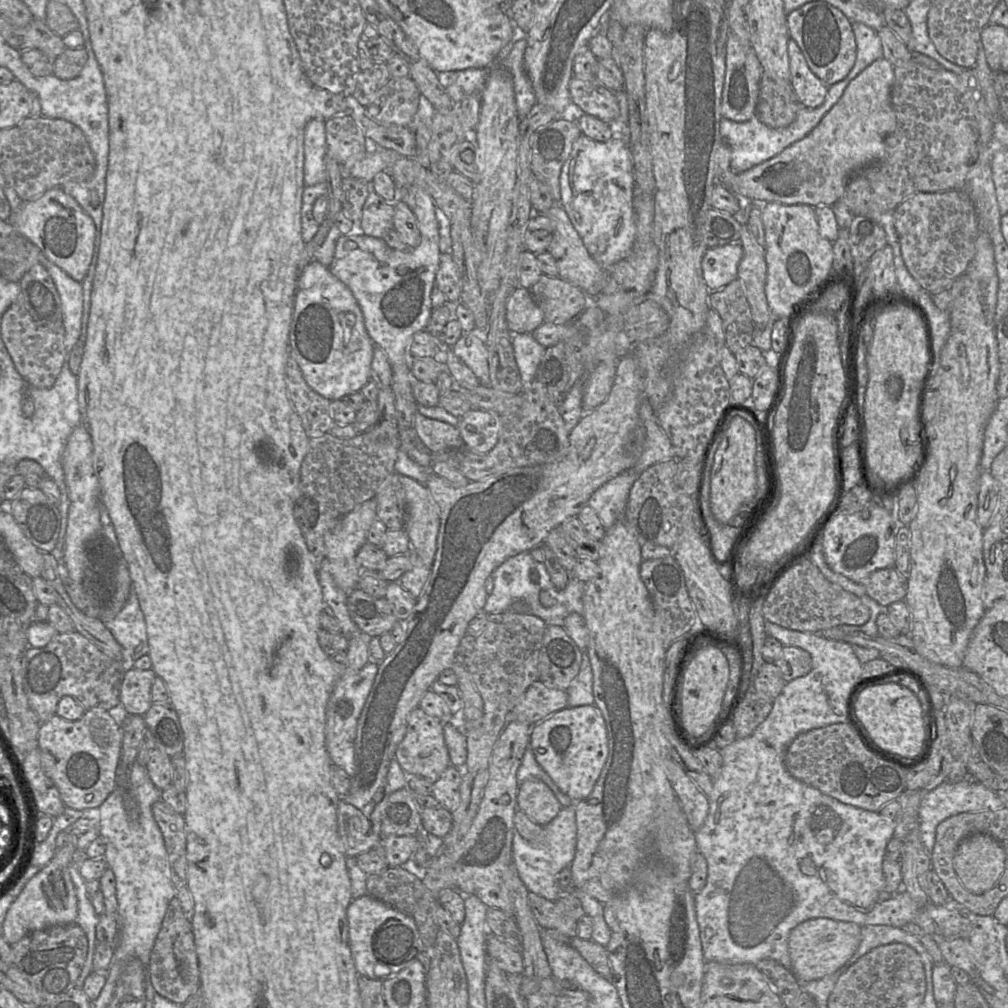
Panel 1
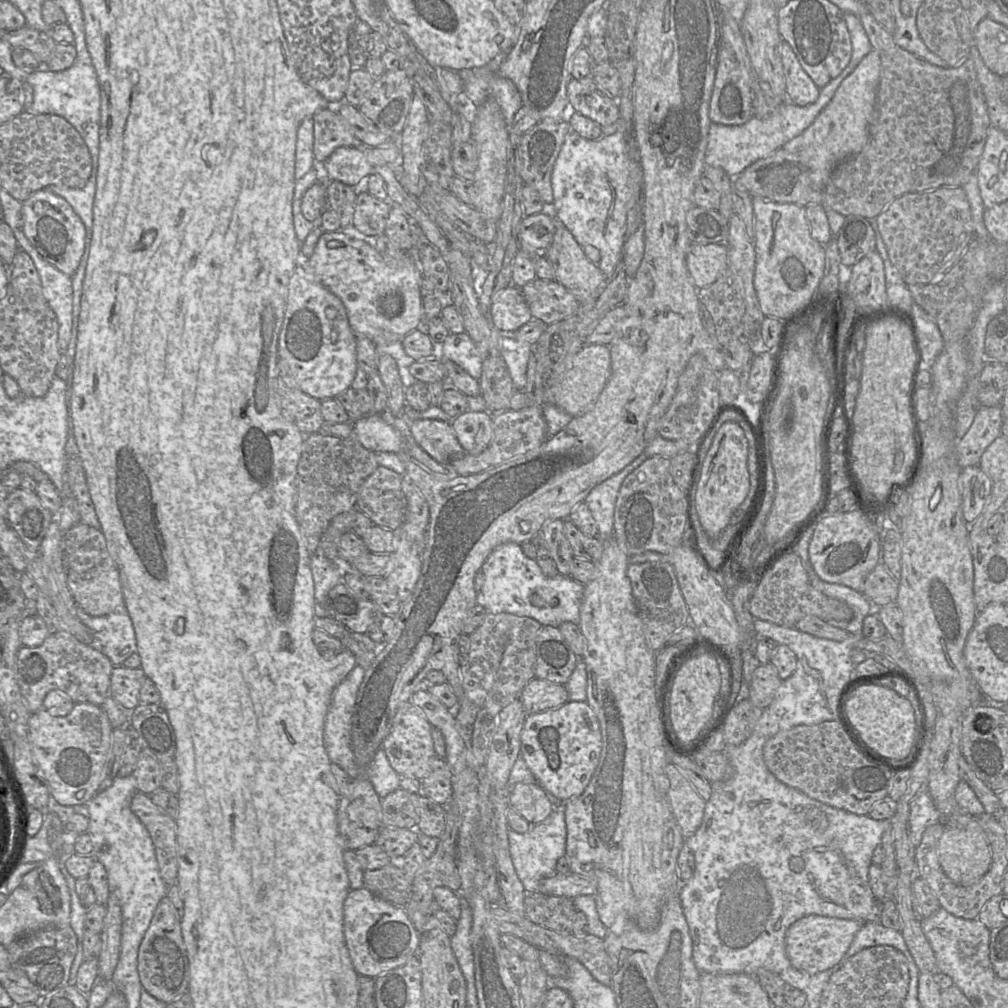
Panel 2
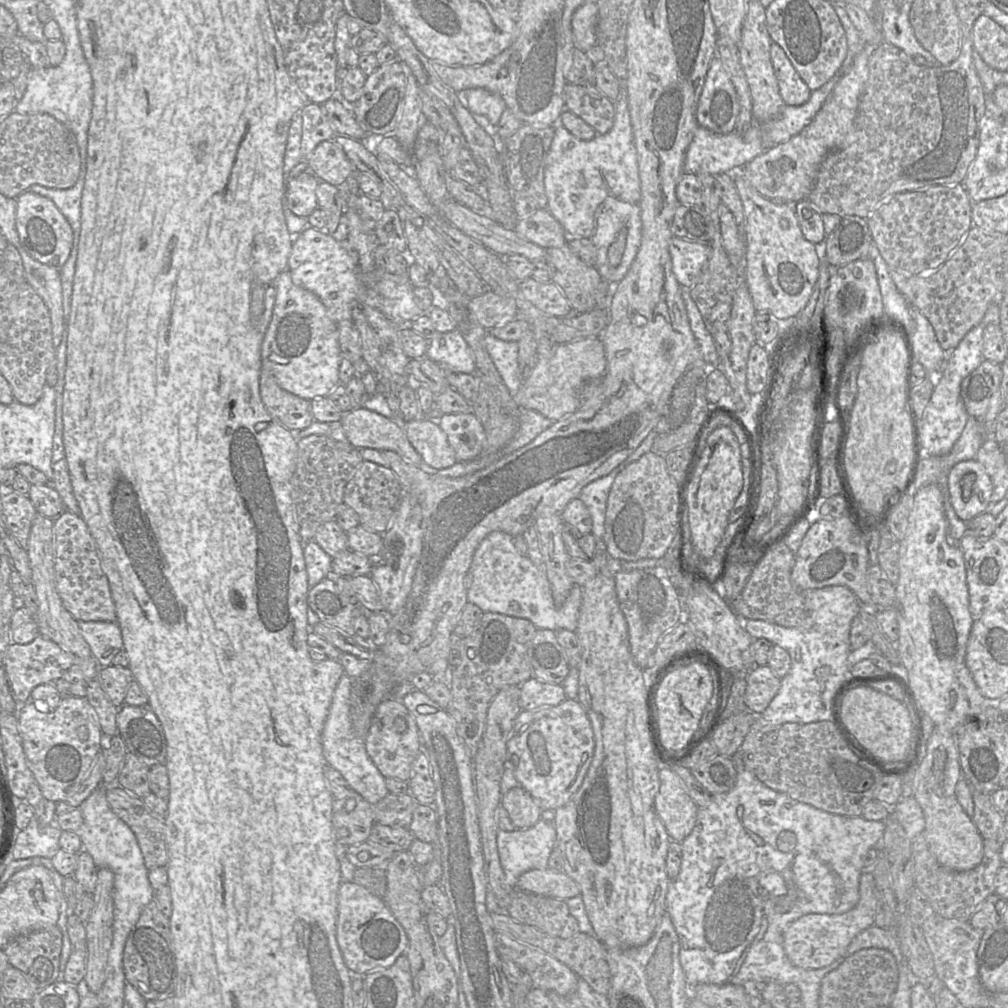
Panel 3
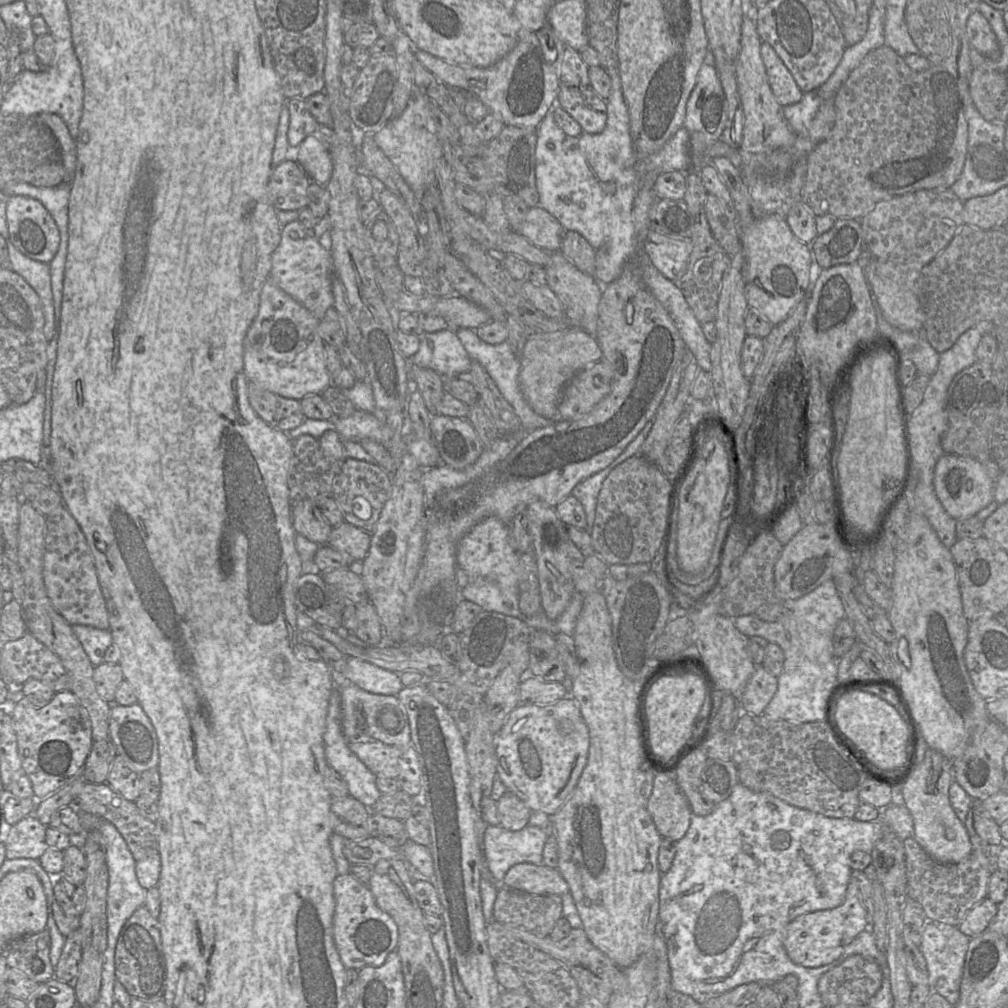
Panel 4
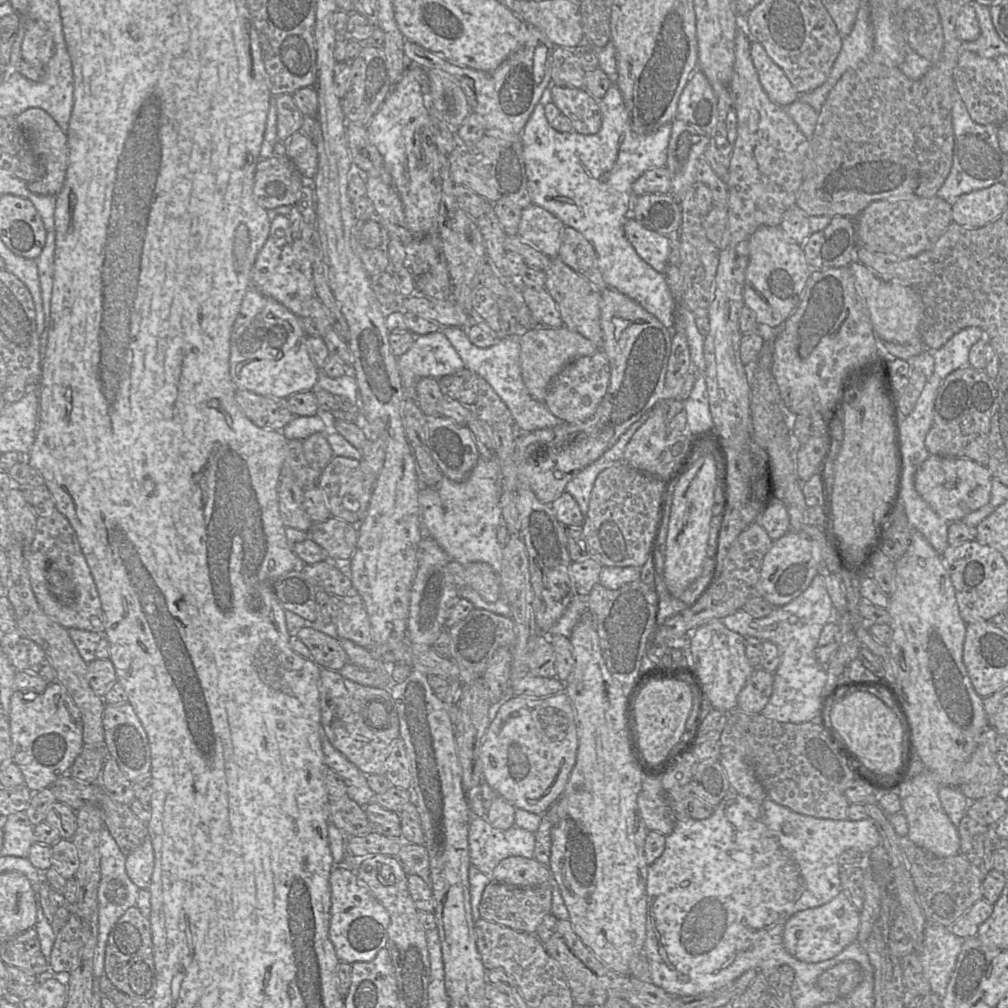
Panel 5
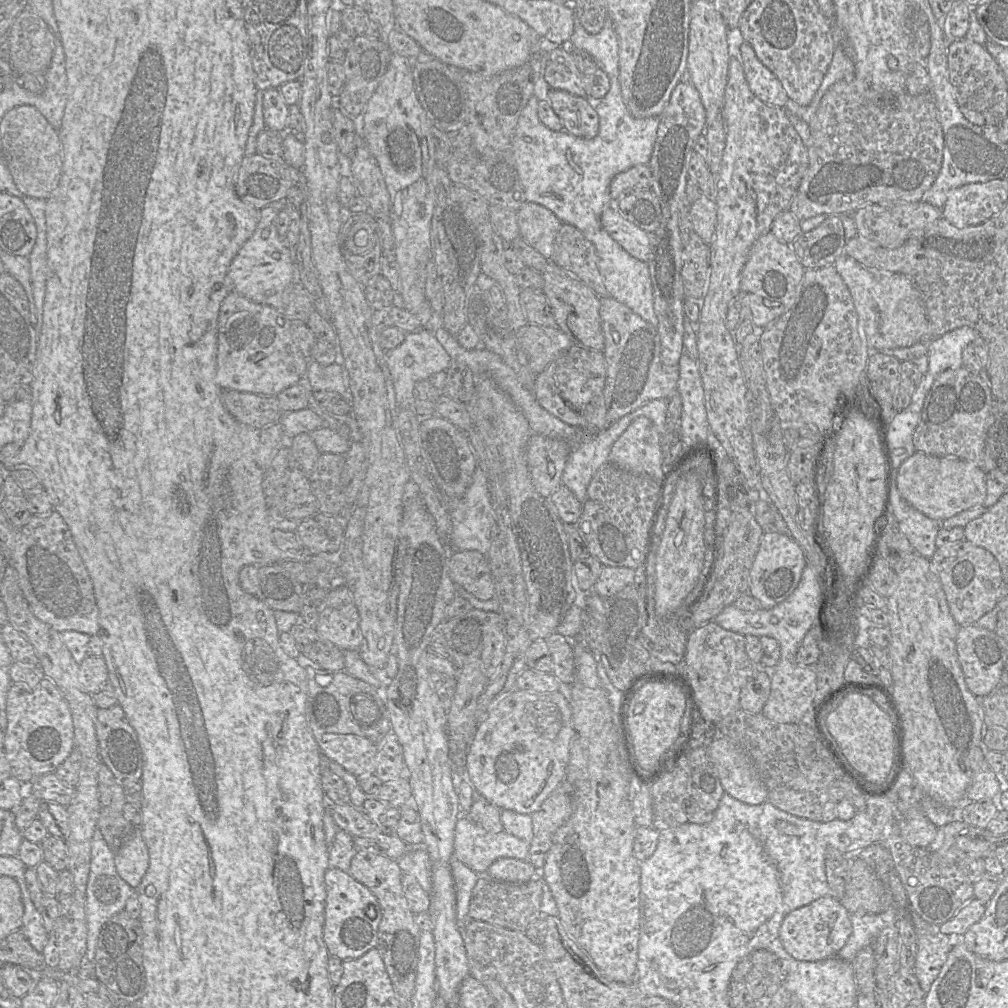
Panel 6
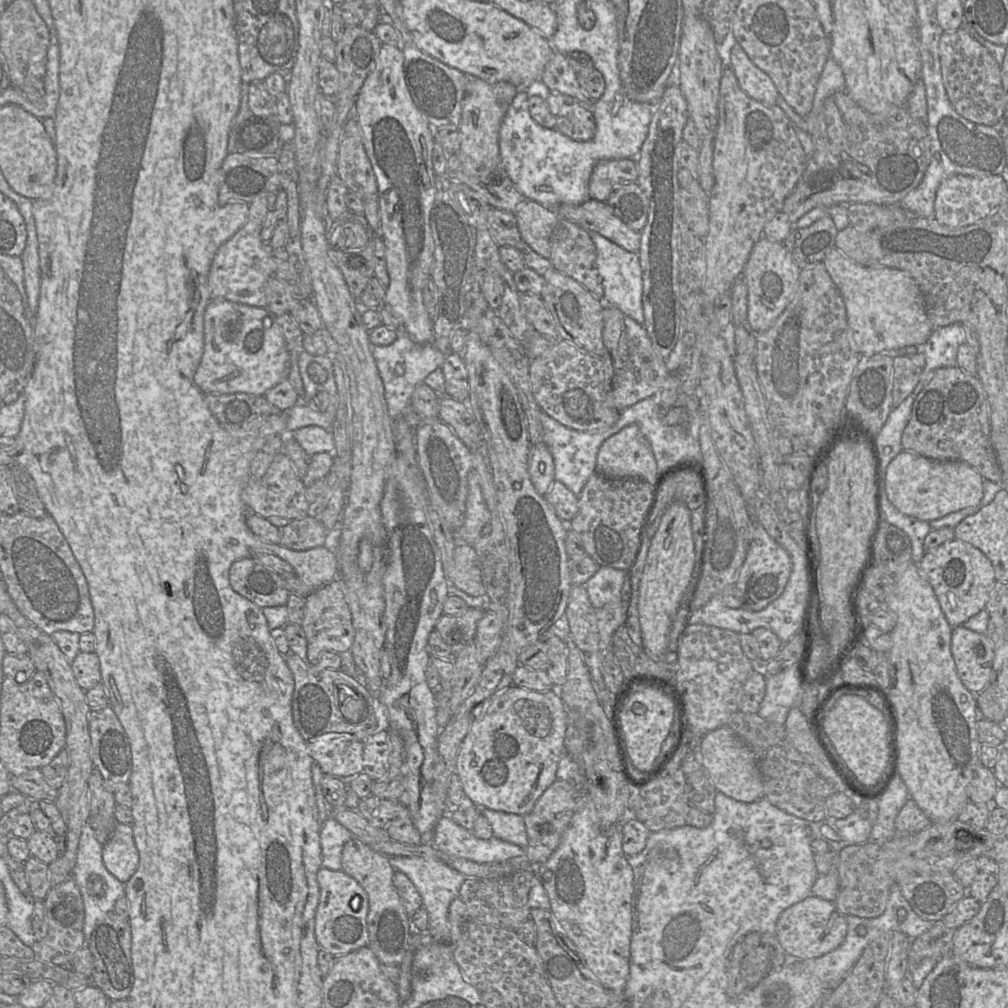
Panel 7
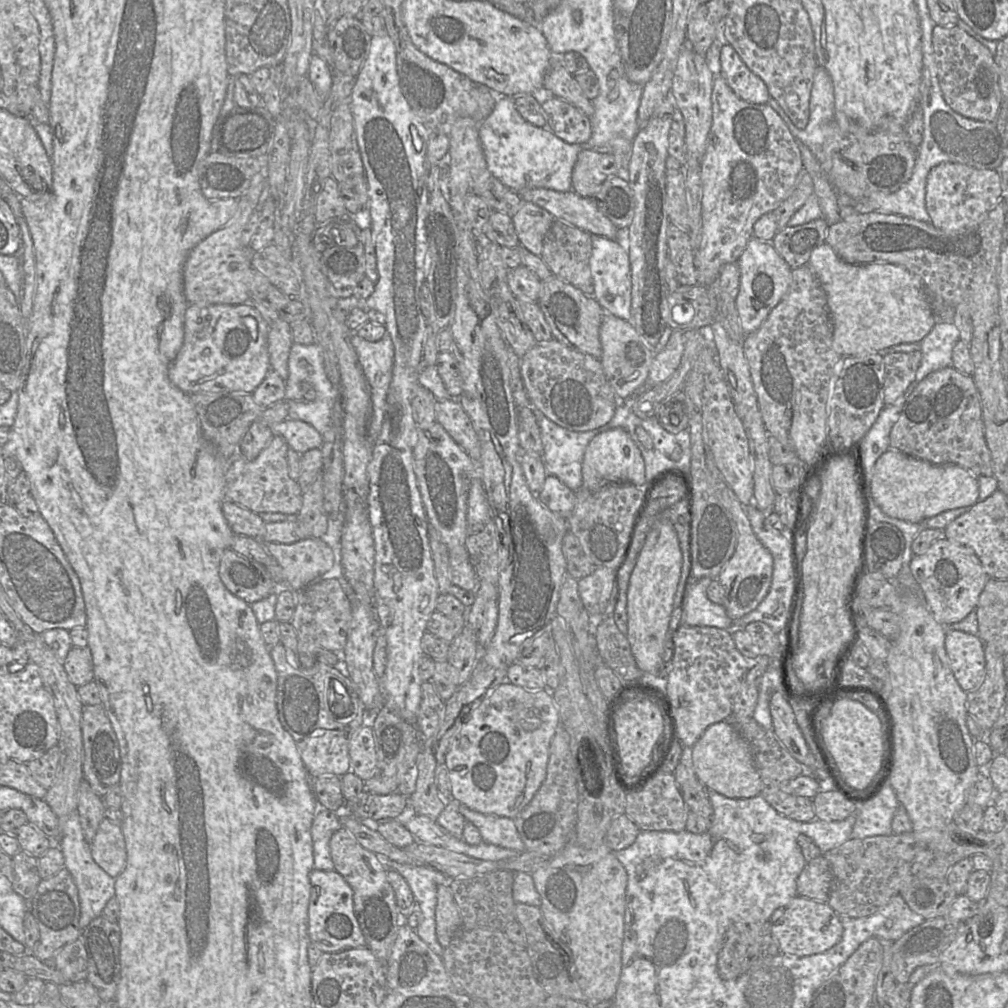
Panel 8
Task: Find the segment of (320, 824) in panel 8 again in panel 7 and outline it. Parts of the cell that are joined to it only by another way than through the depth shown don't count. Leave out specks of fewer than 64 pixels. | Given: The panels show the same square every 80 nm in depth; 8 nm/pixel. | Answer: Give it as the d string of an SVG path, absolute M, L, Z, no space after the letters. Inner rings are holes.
M332 816L320 827L322 867L342 870L341 855L346 842L354 835L338 823Z

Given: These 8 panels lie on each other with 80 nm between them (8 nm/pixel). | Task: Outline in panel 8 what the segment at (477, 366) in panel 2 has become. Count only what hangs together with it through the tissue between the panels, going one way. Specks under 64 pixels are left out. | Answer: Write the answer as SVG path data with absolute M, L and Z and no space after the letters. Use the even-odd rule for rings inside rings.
M353 334L350 341L370 387L372 407L385 407L395 354L391 338L386 335L382 340L371 342Z

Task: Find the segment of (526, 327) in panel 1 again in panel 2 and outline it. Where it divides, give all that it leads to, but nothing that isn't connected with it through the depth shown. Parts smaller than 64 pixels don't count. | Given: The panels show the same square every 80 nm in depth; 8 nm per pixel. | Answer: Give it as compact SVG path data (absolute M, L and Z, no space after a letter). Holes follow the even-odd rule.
M513 285L493 296L490 312L492 325L501 333L513 333L533 319L520 288Z

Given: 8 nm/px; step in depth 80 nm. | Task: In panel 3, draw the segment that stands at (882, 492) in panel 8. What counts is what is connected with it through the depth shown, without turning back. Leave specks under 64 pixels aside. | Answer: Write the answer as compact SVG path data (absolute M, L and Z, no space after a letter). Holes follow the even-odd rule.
M972 459L961 461L950 469L945 491L958 518L966 522L987 511L993 485L983 465Z

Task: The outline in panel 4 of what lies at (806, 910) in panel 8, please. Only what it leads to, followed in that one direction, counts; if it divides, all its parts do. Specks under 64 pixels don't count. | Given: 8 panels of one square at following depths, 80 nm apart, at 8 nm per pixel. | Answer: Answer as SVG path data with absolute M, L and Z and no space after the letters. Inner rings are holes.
M848 884L845 900L838 907L805 913L793 919L785 930L784 948L795 964L817 968L838 959L845 947L868 928L868 913L858 898L857 886L854 893L852 884Z

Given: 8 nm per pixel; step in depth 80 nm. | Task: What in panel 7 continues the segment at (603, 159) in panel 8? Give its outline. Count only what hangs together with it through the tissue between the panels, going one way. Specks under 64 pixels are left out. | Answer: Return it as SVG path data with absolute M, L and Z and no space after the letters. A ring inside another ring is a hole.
M610 159L596 163L588 184L590 199L606 202L617 185L635 182L638 168L635 159Z

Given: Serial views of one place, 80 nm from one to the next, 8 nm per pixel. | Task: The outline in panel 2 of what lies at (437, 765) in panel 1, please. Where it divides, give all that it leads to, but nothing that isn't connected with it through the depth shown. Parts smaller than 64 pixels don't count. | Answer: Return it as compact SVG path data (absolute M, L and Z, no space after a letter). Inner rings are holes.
M412 702L402 703L393 719L389 735L382 744L391 767L399 776L423 780L431 772L431 762L437 757L432 738L432 726L423 711Z

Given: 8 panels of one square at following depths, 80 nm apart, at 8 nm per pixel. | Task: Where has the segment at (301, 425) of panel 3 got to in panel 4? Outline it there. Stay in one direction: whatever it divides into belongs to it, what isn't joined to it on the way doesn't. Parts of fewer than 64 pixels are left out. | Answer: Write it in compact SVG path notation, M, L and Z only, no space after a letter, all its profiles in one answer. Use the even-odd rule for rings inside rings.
M256 384L248 385L248 399L255 413L262 420L283 432L295 429L306 419L300 400L282 397Z

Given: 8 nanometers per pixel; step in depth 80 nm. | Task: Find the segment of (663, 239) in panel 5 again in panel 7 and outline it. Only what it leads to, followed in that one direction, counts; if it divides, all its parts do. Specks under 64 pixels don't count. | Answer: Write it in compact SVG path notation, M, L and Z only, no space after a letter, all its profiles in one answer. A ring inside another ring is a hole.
M594 199L577 204L560 204L554 208L560 218L569 220L587 231L594 231L625 250L638 253L640 231L630 229L606 202Z

